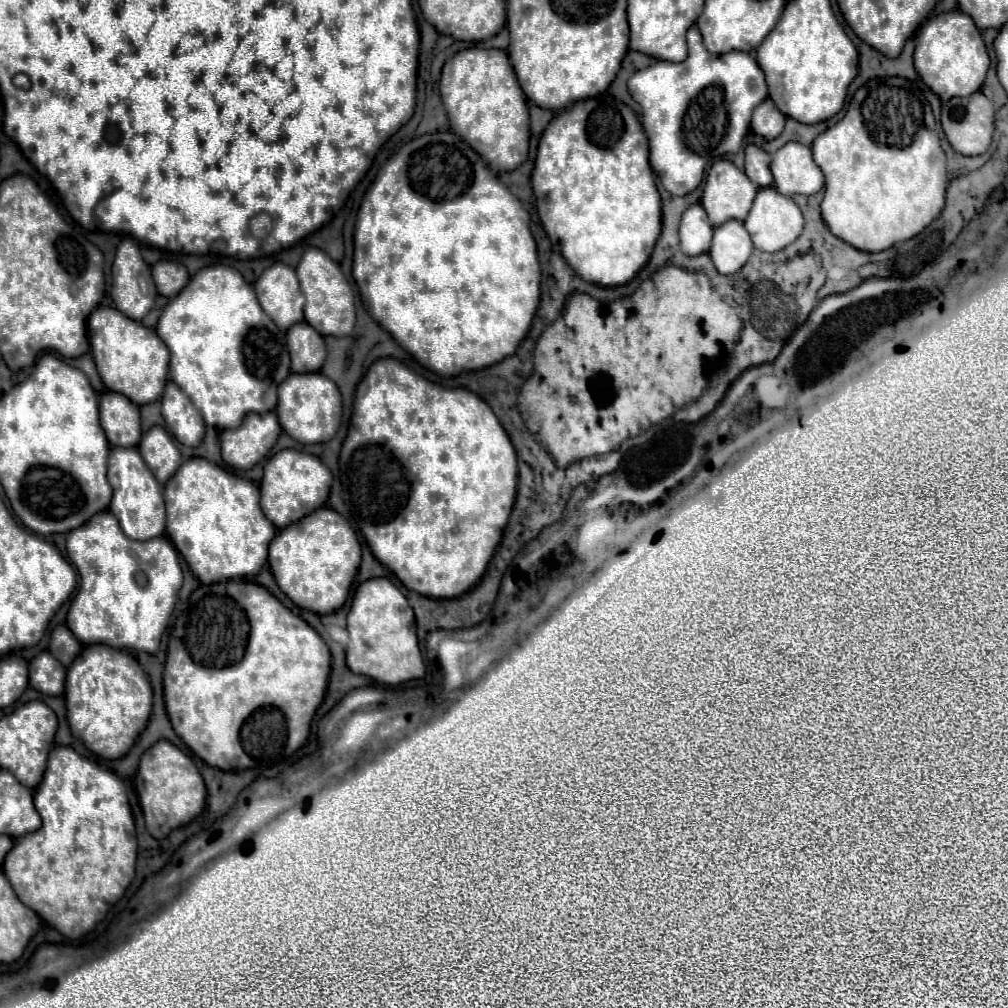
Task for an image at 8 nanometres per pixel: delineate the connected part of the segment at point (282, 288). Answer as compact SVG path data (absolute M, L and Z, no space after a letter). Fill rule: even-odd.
M275 263L263 271L255 283L257 299L273 323L287 331L297 321L303 321L305 297L299 291L295 269L285 263Z

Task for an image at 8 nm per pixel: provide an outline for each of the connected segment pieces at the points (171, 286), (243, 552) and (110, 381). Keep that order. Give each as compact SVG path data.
M159 261L151 267L157 291L165 297L177 295L189 281L189 273L179 261Z
M201 457L189 459L165 485L165 505L167 505L167 535L175 549L185 557L191 571L204 585L225 580L255 577L267 563L269 543L273 541L277 529L265 519L259 505L259 487L235 473L207 461Z
M97 307L89 317L89 339L91 351L107 389L129 397L135 405L157 401L167 383L169 349L157 337L155 329L149 329L113 307Z

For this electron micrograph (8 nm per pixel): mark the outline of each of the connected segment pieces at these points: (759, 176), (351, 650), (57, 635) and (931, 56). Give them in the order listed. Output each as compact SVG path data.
M749 145L745 149L745 175L757 185L757 187L771 187L773 175L769 171L771 155L761 151L757 145Z
M369 579L357 587L347 615L347 631L347 665L353 673L367 675L387 685L399 685L425 675L413 609L389 579Z
M57 625L51 633L51 641L49 641L49 651L53 653L53 657L57 657L65 667L71 665L71 661L77 657L77 653L81 651L81 643L73 637L73 633L69 633L67 625Z
M949 11L931 17L919 28L915 44L915 69L923 83L929 85L931 91L941 97L941 101L949 101L953 97L969 97L969 93L981 89L991 59L987 55L981 31L973 25L973 19L967 13Z

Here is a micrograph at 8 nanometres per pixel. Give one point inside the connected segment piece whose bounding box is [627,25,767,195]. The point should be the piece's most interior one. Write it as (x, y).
(693, 111)

